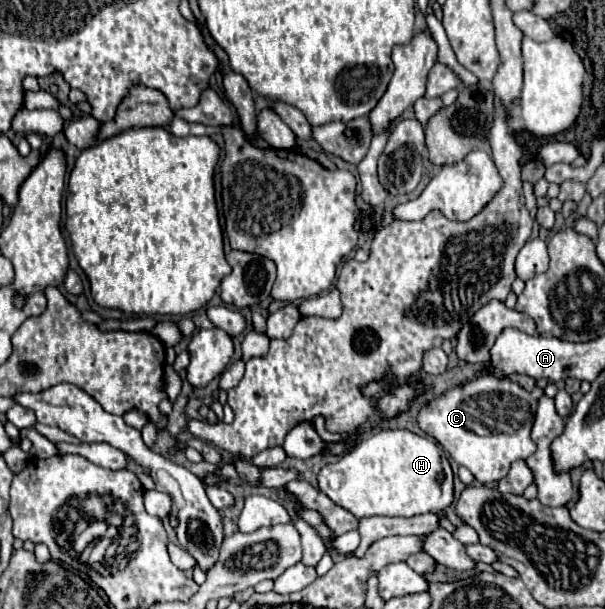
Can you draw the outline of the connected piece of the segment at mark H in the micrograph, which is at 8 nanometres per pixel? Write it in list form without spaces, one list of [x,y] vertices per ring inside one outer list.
[[[384,429],[364,439],[338,461],[322,467],[318,487],[356,517],[412,517],[444,511],[454,501],[452,467],[444,451],[434,439],[406,429]]]

